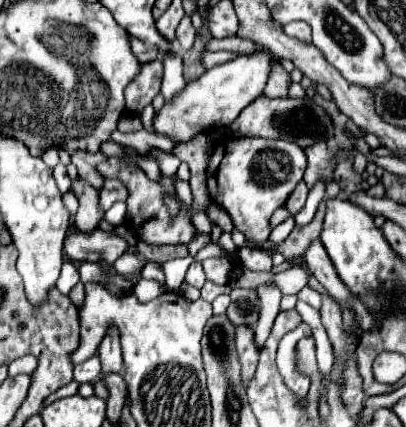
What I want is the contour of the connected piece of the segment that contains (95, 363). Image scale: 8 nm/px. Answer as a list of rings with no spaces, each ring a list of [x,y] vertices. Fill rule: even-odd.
[[[93,356],[93,358],[85,360],[83,364],[77,364],[77,366],[75,366],[75,380],[81,382],[81,384],[83,384],[83,382],[95,382],[99,370],[101,370],[99,358]]]

